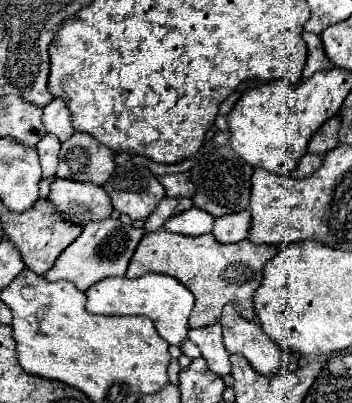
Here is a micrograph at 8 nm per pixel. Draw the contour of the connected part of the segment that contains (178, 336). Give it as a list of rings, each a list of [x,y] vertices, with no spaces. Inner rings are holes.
[[[145,274],[141,278],[103,278],[95,282],[87,292],[87,310],[91,314],[115,314],[115,316],[127,316],[127,314],[141,314],[153,320],[159,336],[167,340],[169,344],[181,344],[187,338],[189,326],[189,314],[195,304],[195,296],[187,286],[183,286],[179,280],[167,274]]]

